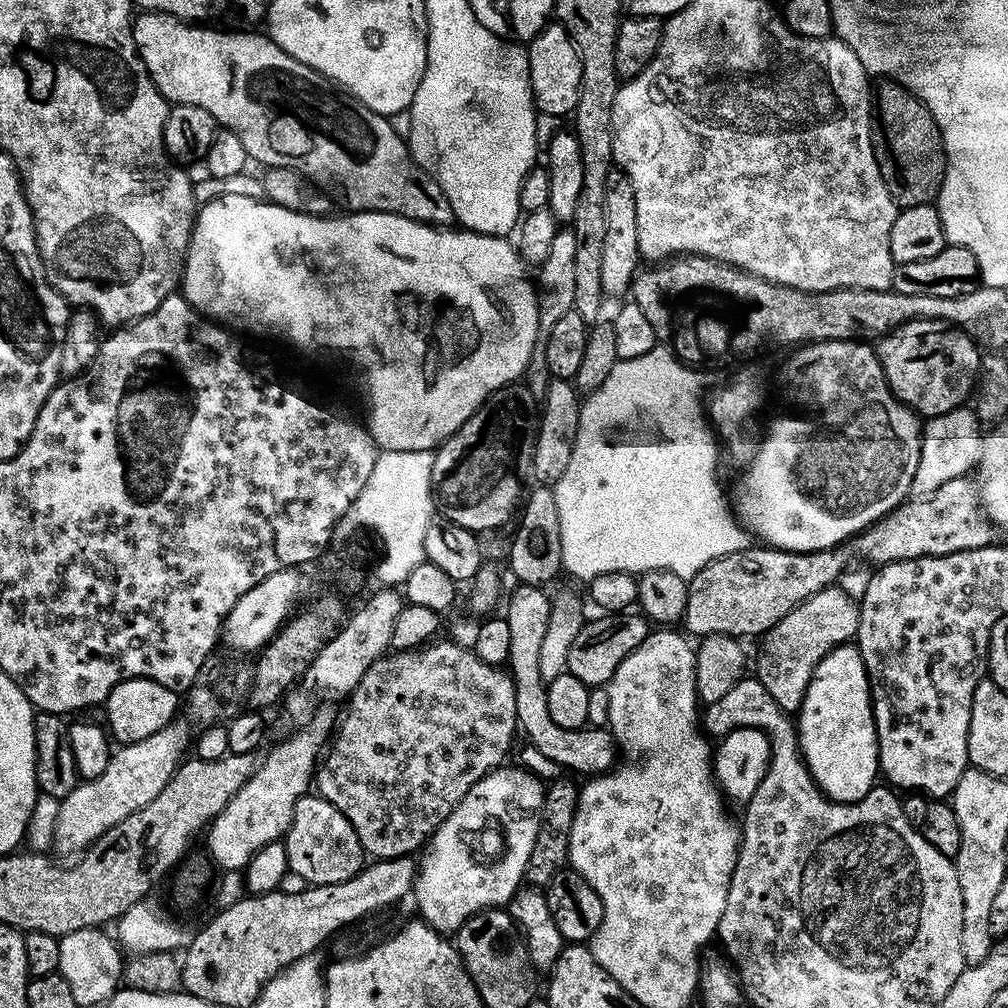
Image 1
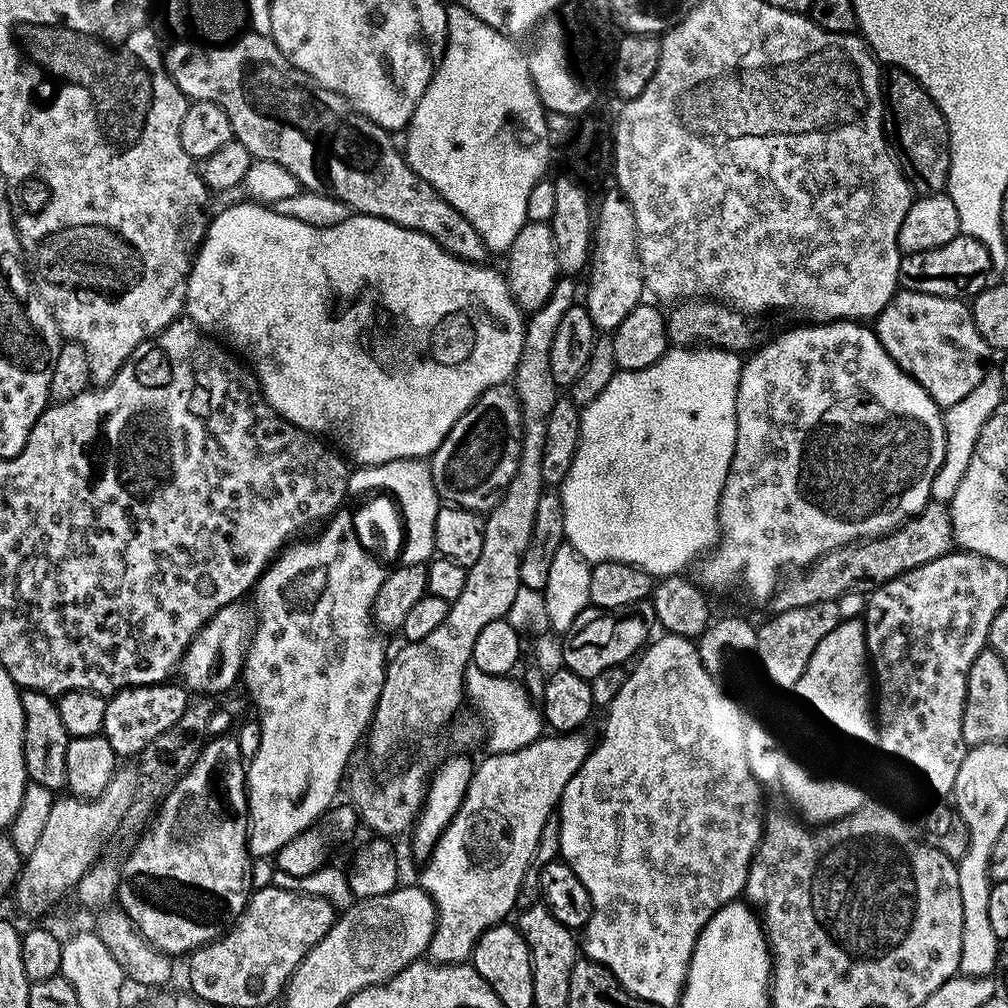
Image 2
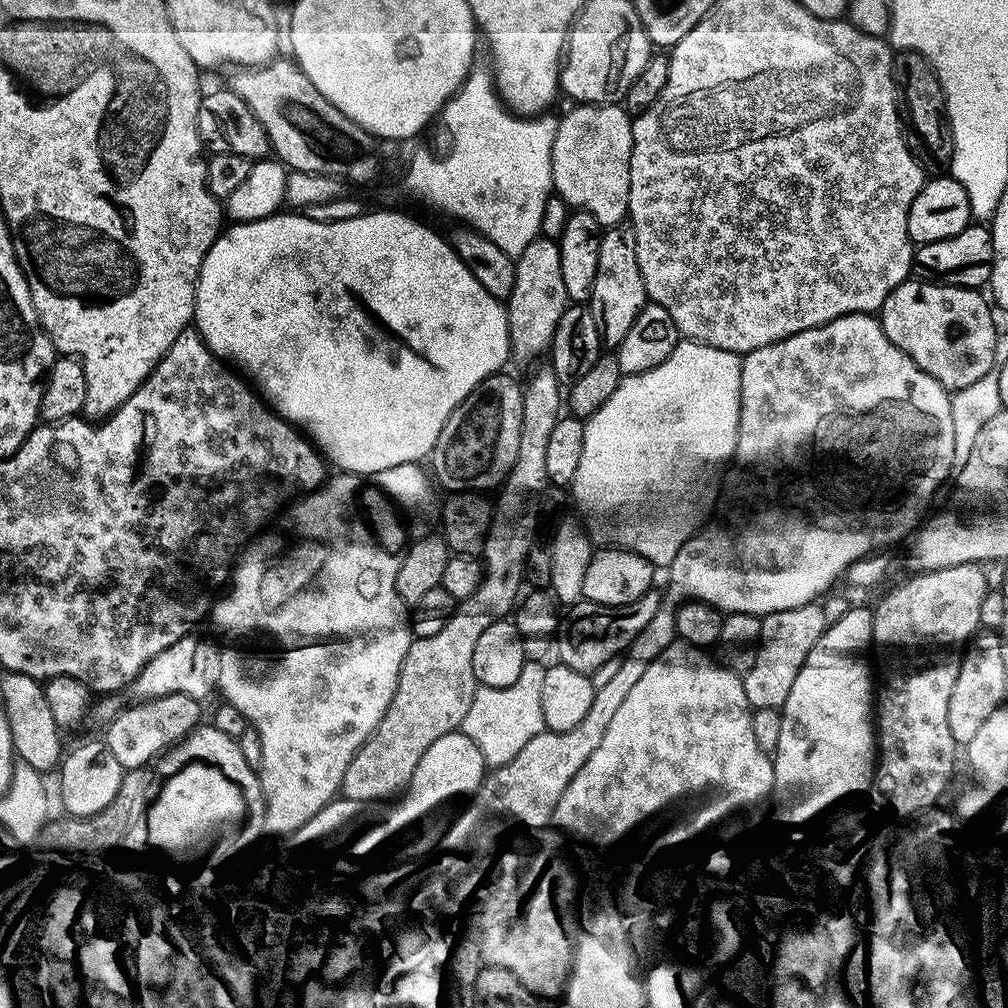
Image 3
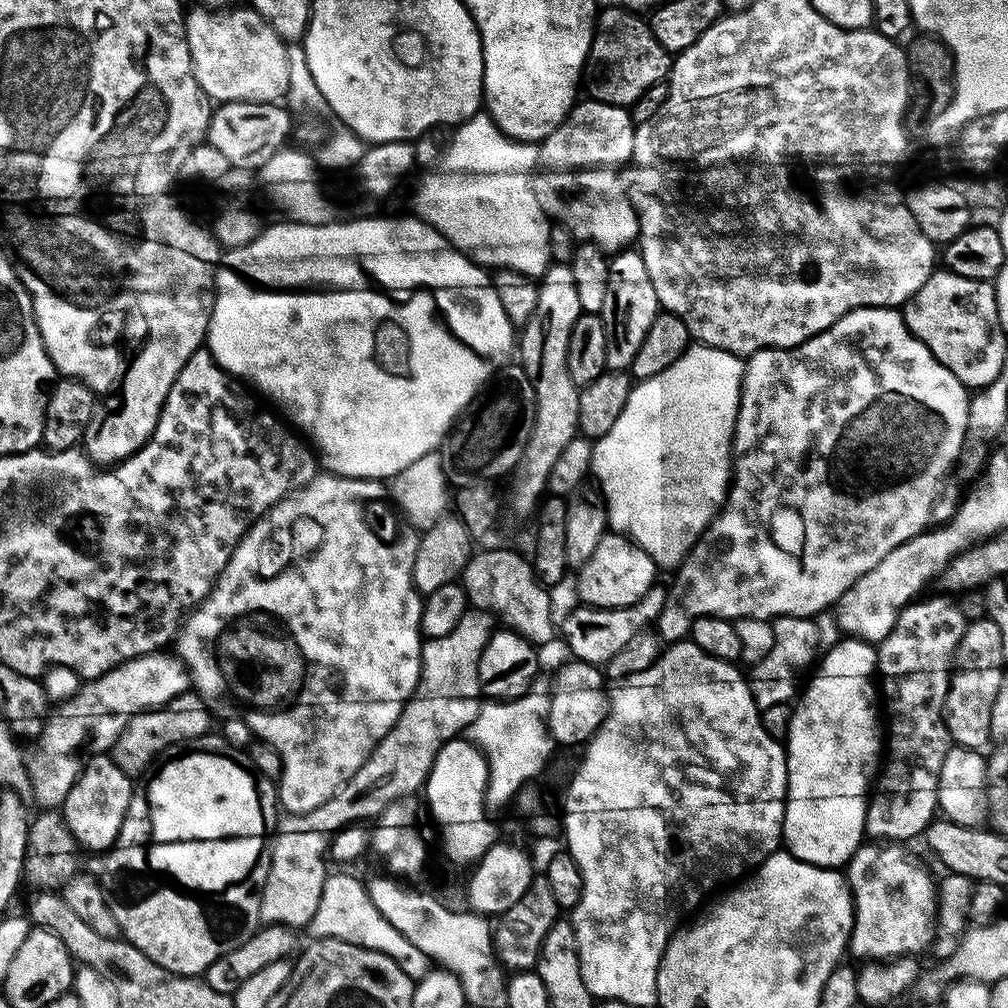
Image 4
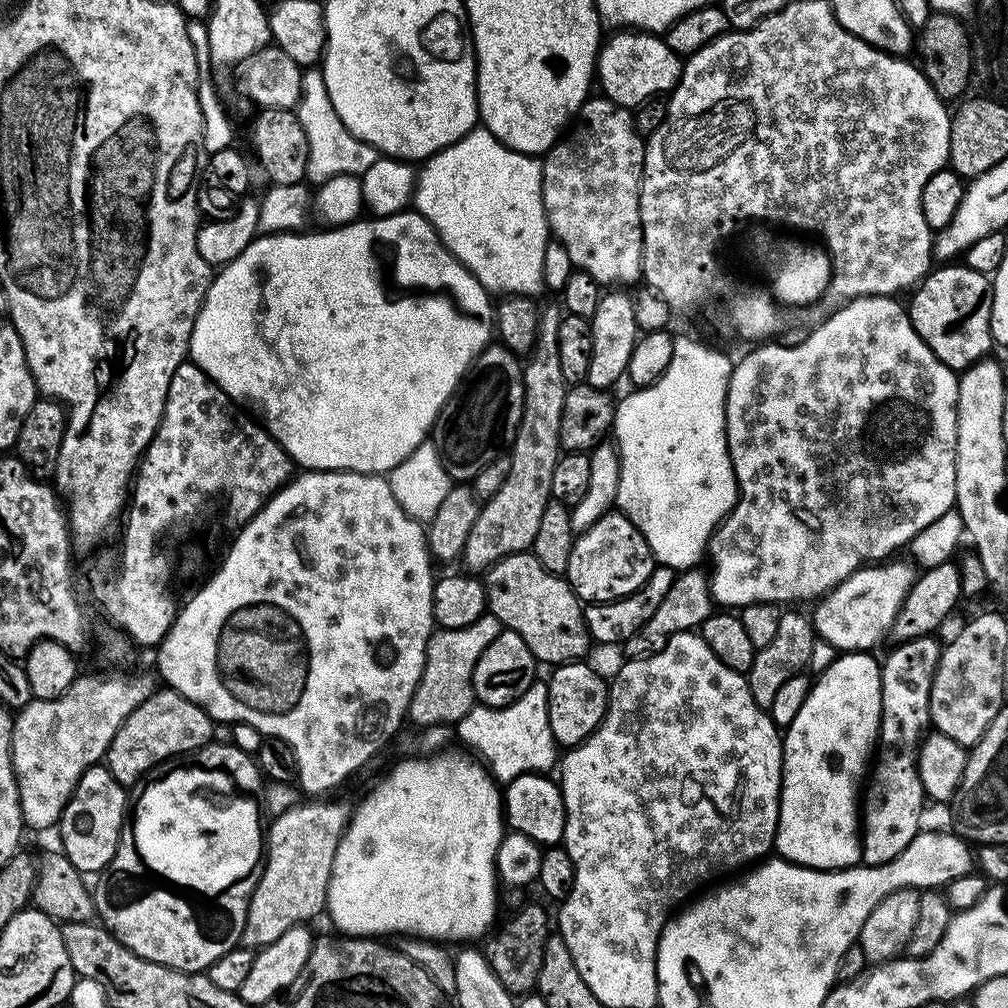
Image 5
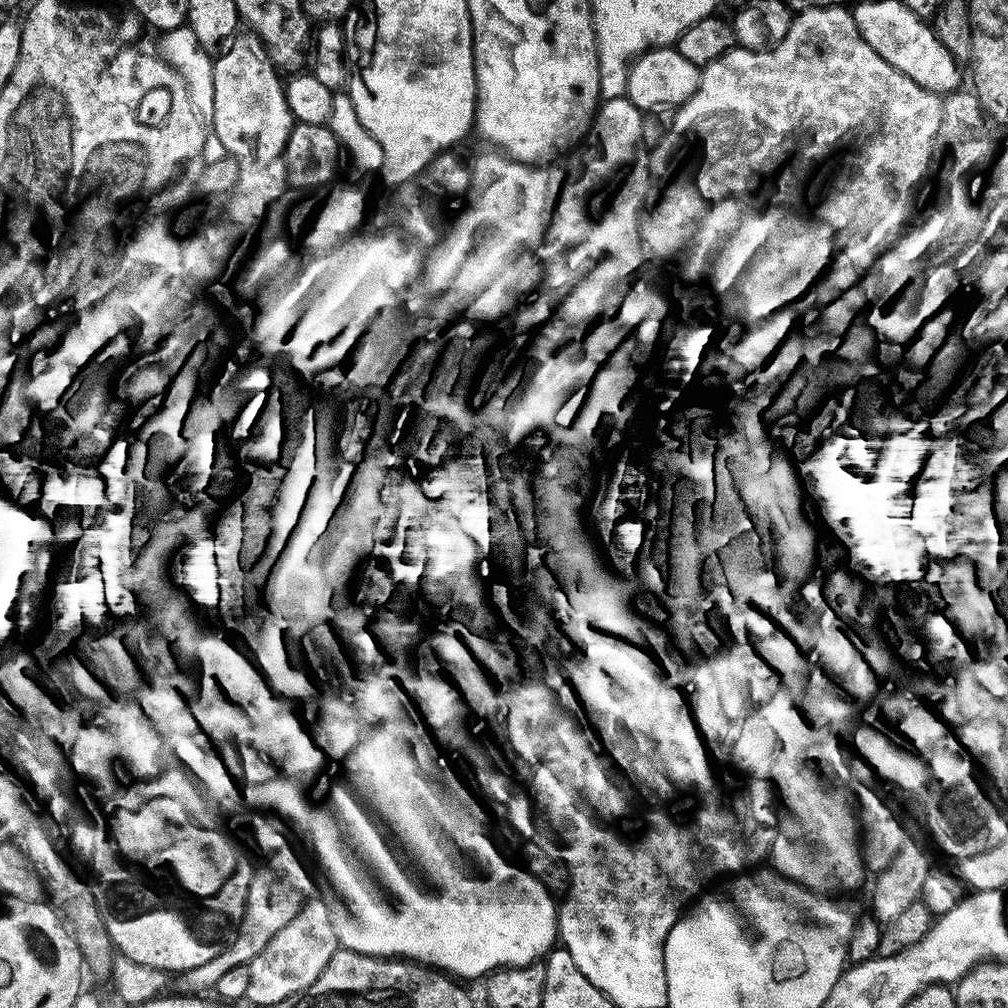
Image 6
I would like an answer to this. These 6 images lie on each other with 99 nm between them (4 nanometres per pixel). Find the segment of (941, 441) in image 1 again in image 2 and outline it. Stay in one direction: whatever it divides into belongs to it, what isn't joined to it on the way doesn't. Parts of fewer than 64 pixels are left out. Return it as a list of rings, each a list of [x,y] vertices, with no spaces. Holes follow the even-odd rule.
[[[989,369],[982,382],[970,394],[966,394],[966,398],[962,398],[962,402],[954,402],[954,406],[950,406],[944,412],[946,452],[938,474],[934,474],[932,482],[933,501],[951,502],[954,498],[954,494],[958,490],[958,482],[962,482],[962,478],[970,466],[970,458],[974,454],[974,446],[977,444],[981,430],[984,429],[986,422],[992,417],[997,406],[1003,403],[1002,391],[1004,391],[1004,385],[1001,382],[999,369]]]

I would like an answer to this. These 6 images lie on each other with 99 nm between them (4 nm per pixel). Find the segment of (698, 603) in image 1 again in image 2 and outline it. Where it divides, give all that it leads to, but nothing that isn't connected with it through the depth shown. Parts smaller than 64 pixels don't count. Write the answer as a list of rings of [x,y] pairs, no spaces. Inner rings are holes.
[[[929,502],[917,516],[911,516],[894,531],[830,550],[813,564],[789,575],[792,577],[788,581],[785,579],[773,592],[771,611],[778,613],[794,610],[798,606],[835,602],[847,592],[867,594],[878,585],[885,584],[887,580],[901,576],[918,566],[926,566],[926,562],[934,562],[934,558],[948,553],[952,543],[951,511],[943,503]]]

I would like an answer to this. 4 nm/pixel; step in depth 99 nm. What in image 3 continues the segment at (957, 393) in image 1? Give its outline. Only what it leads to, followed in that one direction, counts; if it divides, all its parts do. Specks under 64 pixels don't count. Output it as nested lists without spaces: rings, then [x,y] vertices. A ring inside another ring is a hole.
[[[909,278],[897,286],[880,307],[878,319],[886,338],[894,342],[930,378],[949,390],[978,382],[991,370],[995,360],[998,328],[981,293],[974,288],[929,284]]]

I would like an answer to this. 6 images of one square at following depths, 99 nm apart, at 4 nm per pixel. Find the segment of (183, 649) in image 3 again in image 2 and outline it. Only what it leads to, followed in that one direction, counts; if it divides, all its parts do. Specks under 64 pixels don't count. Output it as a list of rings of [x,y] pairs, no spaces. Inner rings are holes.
[[[237,602],[227,604],[218,609],[200,628],[200,633],[190,642],[185,650],[184,657],[178,665],[178,680],[183,687],[192,694],[215,694],[224,692],[232,683],[239,681],[244,667],[244,656],[248,652],[248,642],[254,631],[253,621],[250,619],[250,612],[243,608],[243,603]]]

